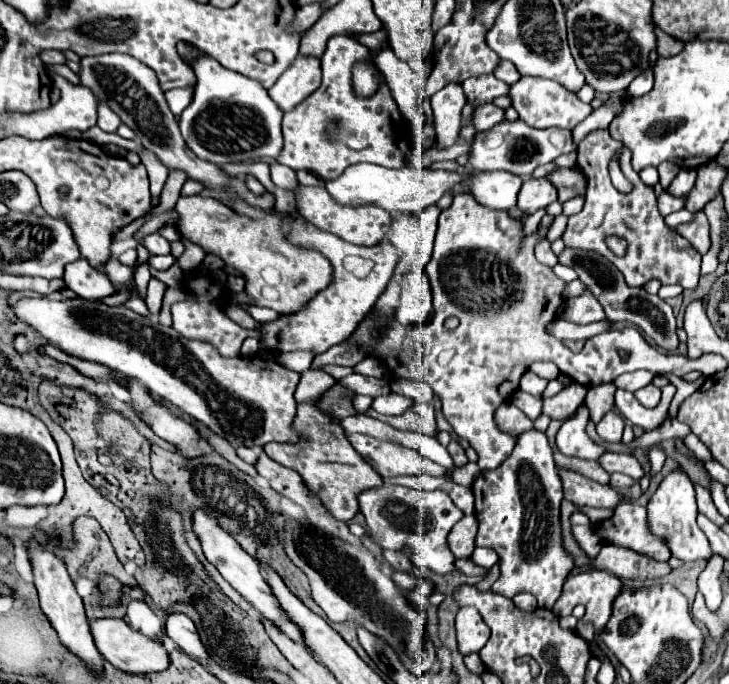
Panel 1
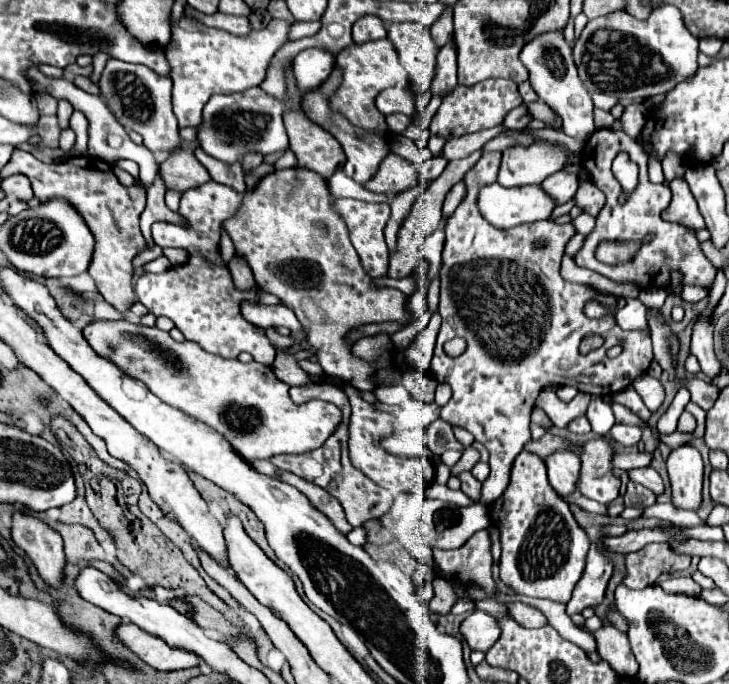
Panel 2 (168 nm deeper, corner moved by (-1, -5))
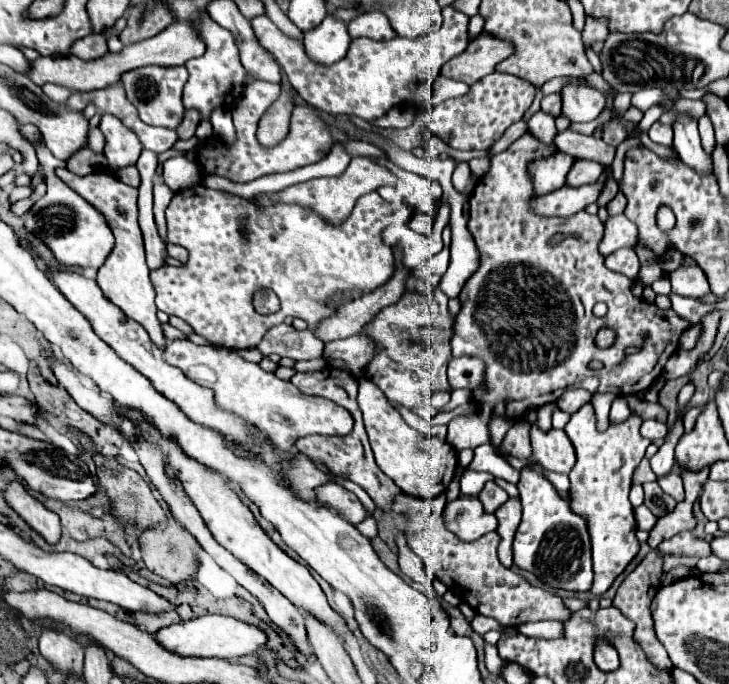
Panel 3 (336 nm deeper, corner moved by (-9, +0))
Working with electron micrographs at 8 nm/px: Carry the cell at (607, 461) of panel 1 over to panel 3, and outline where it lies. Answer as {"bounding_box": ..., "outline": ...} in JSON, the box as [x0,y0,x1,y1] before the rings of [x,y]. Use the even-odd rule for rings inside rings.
{"bounding_box":[658,474,684,502],"outline":[[[670,474],[670,476],[664,476],[664,478],[658,478],[658,484],[660,488],[670,494],[676,502],[682,502],[684,500],[684,488],[682,488],[682,478],[678,474]]]}

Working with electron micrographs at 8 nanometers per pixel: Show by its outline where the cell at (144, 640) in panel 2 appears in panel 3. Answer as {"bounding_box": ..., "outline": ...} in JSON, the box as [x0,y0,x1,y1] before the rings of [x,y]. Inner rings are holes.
{"bounding_box":[154,614,268,660],"outline":[[[206,614],[186,622],[178,622],[158,630],[154,636],[158,636],[158,640],[162,640],[162,644],[166,644],[166,648],[170,648],[172,652],[182,652],[182,656],[218,656],[228,660],[254,654],[268,642],[266,634],[258,626],[222,614]]]}

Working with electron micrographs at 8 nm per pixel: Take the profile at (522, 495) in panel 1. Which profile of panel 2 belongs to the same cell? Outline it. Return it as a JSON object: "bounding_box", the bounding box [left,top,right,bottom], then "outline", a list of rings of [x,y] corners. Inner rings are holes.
{"bounding_box":[486,451,590,603],"outline":[[[522,451],[512,465],[512,475],[510,475],[510,483],[506,491],[502,493],[502,497],[492,501],[486,509],[488,509],[492,525],[496,523],[494,527],[500,531],[500,543],[502,543],[500,579],[508,587],[512,587],[516,593],[538,597],[538,599],[550,599],[556,603],[568,603],[574,585],[584,573],[590,541],[586,533],[578,527],[576,519],[572,517],[568,503],[552,489],[548,481],[546,461],[532,451]]]}

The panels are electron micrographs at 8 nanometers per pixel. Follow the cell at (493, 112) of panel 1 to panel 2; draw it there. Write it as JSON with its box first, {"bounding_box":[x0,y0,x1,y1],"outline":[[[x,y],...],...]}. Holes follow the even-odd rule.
{"bounding_box":[502,107,530,129],"outline":[[[516,107],[516,109],[512,109],[512,111],[508,113],[508,117],[504,117],[502,125],[504,125],[506,129],[522,129],[522,127],[528,125],[528,119],[530,119],[530,115],[526,113],[526,109]]]}

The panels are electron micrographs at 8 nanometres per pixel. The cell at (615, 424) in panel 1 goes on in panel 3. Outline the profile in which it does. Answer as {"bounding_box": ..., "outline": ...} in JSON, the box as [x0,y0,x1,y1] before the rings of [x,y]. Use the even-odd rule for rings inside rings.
{"bounding_box":[642,420,668,442],"outline":[[[644,420],[642,424],[642,436],[652,440],[652,442],[658,442],[658,440],[664,440],[668,434],[668,426],[664,422],[658,422],[658,420]]]}

